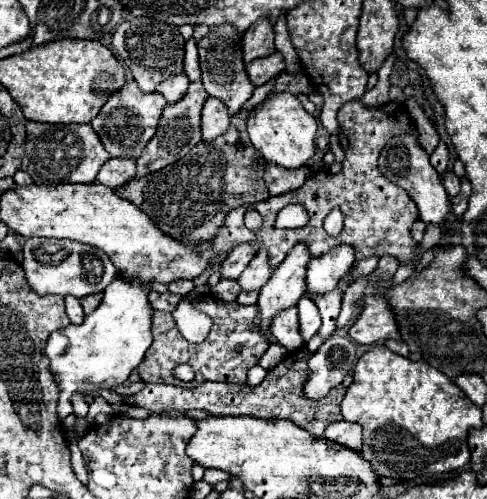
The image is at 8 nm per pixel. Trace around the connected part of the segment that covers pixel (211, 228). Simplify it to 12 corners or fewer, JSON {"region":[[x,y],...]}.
{"region":[[246,120],[114,192],[164,234],[210,242],[270,196]]}

